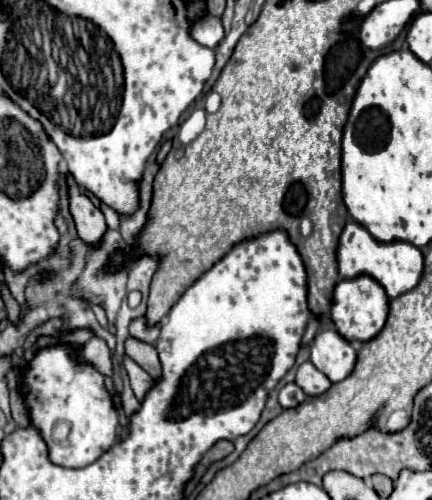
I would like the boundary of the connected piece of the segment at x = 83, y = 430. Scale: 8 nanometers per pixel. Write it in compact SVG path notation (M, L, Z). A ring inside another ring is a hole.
M51 346L39 350L23 374L19 388L29 408L31 424L41 430L53 464L83 468L115 444L119 416L103 384L103 374L91 364L77 364L71 348Z

